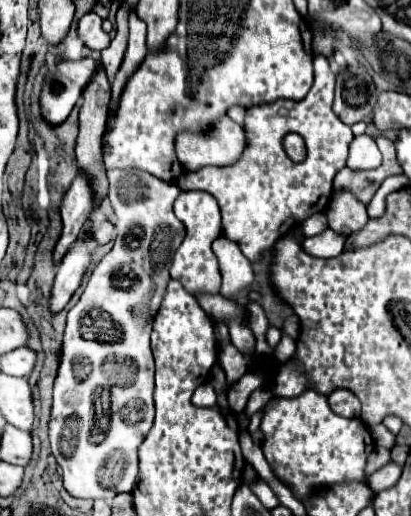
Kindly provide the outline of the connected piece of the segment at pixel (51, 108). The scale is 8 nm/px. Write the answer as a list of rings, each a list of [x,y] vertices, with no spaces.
[[[82,58],[78,62],[58,62],[58,74],[52,84],[42,90],[40,104],[42,114],[50,124],[66,120],[92,76],[98,72],[100,62],[96,58]]]

